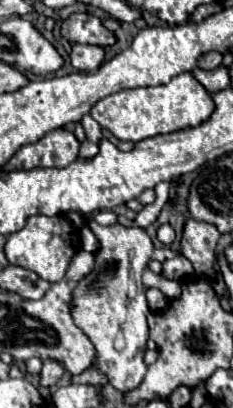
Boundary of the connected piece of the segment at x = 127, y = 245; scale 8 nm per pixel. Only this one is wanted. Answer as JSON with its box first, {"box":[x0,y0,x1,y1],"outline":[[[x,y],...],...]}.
{"box":[65,211,167,391],"outline":[[[69,211],[65,217],[75,227],[87,225],[101,243],[101,249],[95,253],[95,269],[77,285],[73,293],[73,319],[93,341],[97,349],[97,369],[107,375],[109,383],[119,391],[137,389],[147,373],[143,351],[149,337],[149,305],[141,273],[151,259],[167,259],[167,249],[155,249],[143,229],[123,227],[119,223],[101,227],[95,219],[85,221],[77,211]]]}

